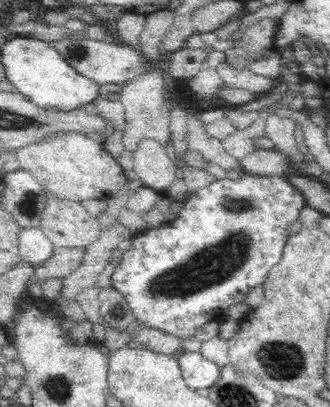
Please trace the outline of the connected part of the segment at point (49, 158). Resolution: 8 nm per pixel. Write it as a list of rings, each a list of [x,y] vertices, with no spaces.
[[[79,131],[51,134],[16,150],[21,170],[30,171],[50,194],[85,199],[108,199],[127,183],[121,165],[105,149],[102,142]]]

